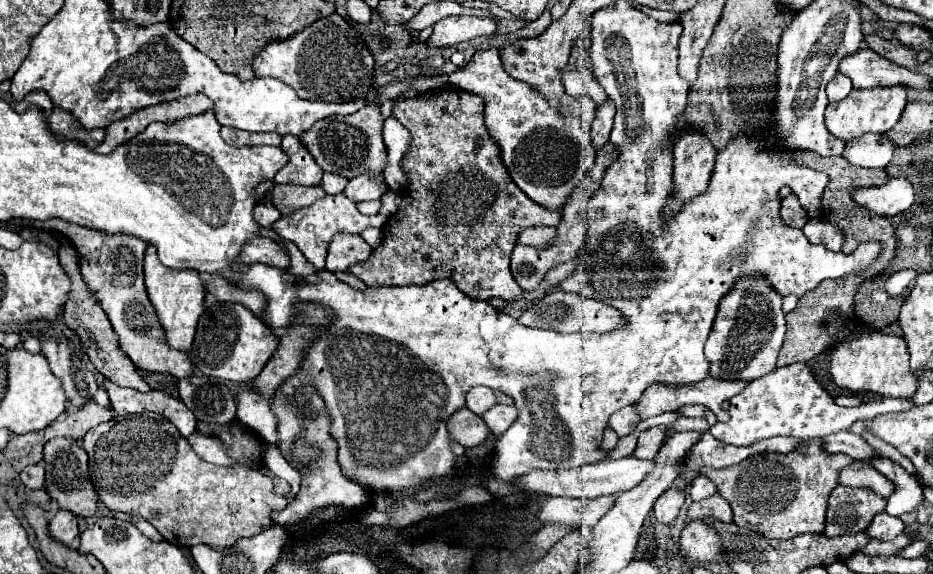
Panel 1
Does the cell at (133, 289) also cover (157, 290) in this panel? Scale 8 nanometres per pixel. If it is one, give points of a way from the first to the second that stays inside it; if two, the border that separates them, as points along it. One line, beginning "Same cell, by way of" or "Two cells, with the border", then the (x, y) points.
Two cells, with the border (148, 246), (144, 256), (144, 284), (149, 301), (151, 301), (155, 308), (155, 313), (164, 331), (165, 341), (173, 349), (188, 352)

